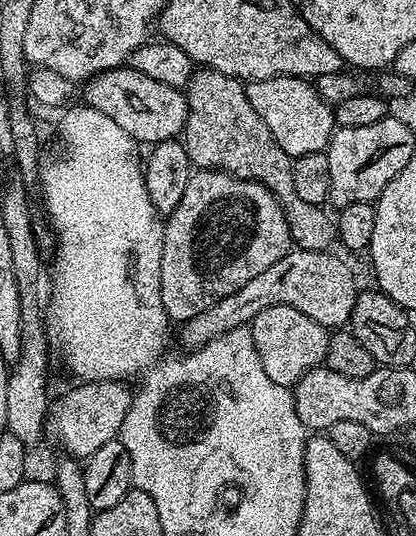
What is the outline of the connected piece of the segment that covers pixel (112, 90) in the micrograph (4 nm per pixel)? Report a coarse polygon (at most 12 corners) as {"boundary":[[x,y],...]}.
{"boundary":[[129,65],[86,79],[85,105],[139,144],[178,138],[179,87]]}

